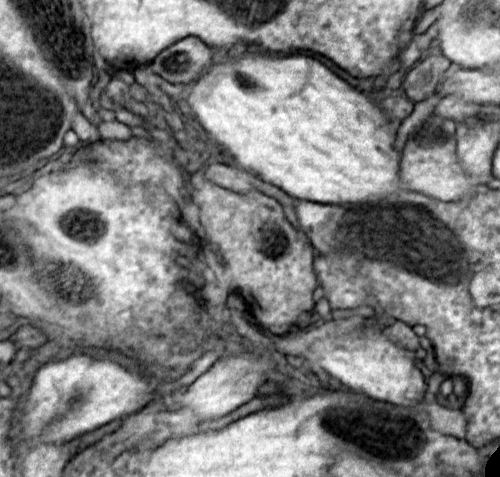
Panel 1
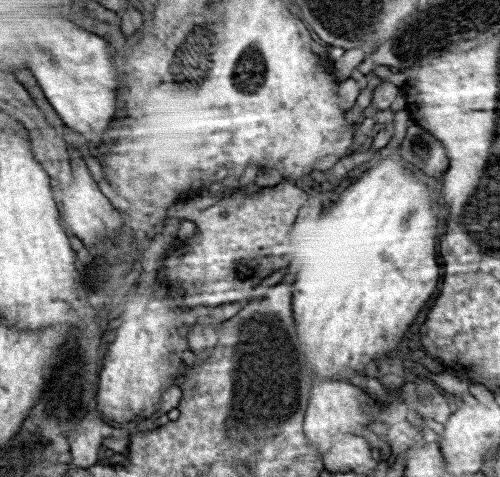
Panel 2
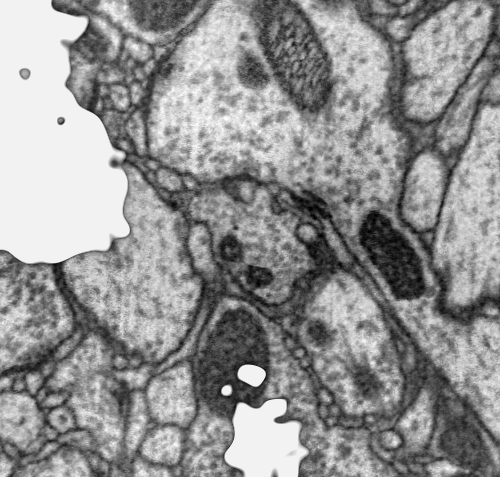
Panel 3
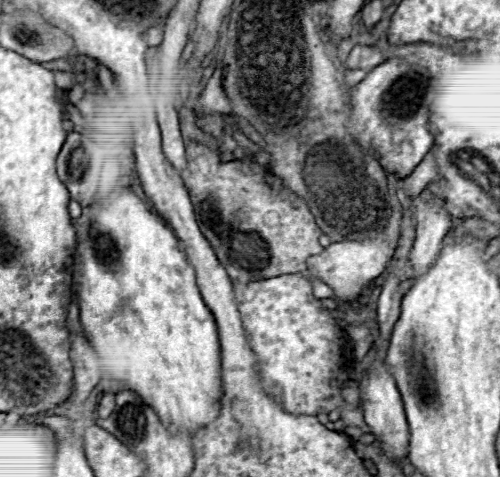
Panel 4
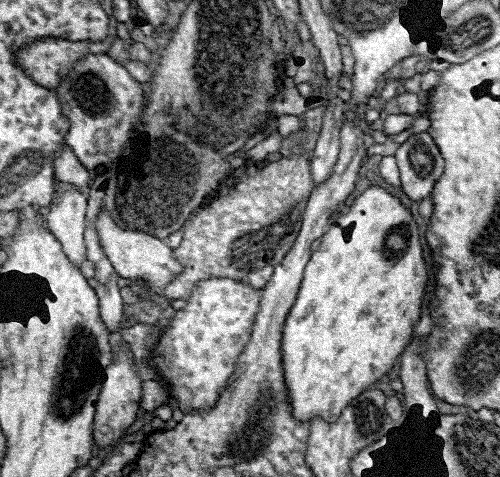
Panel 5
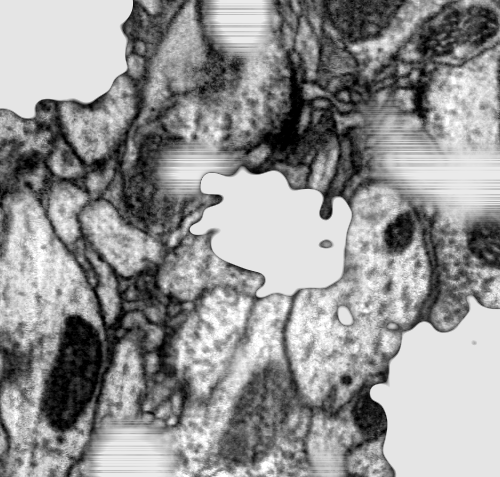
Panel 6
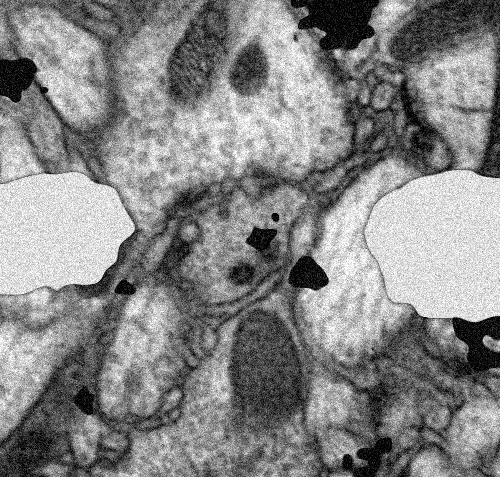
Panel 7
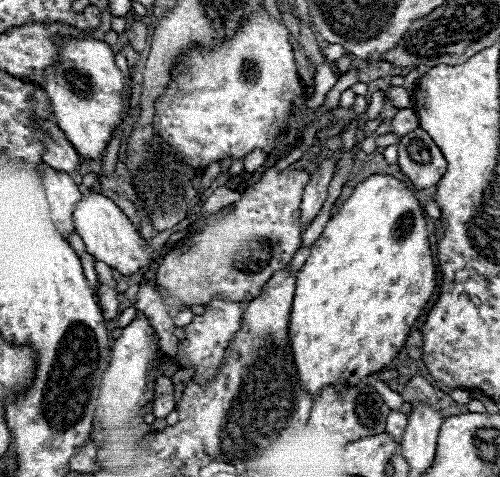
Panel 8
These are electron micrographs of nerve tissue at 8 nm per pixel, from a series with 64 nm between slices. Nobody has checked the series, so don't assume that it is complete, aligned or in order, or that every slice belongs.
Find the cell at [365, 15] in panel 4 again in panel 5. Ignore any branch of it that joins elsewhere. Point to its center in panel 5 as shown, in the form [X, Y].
[123, 8]

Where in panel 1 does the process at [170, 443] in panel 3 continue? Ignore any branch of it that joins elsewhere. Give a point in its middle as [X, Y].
[475, 144]

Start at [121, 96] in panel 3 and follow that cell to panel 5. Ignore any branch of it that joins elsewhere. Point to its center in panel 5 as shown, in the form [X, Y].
[409, 103]

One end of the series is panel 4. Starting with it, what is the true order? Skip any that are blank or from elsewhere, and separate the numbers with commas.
4, 5, 6, 8, 1, 2, 7, 3

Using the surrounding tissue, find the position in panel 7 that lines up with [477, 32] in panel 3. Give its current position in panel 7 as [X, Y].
[22, 32]

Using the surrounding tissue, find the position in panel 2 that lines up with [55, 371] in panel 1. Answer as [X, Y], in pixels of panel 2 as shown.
[102, 55]

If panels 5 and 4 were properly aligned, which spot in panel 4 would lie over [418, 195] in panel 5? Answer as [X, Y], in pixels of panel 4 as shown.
[81, 195]

